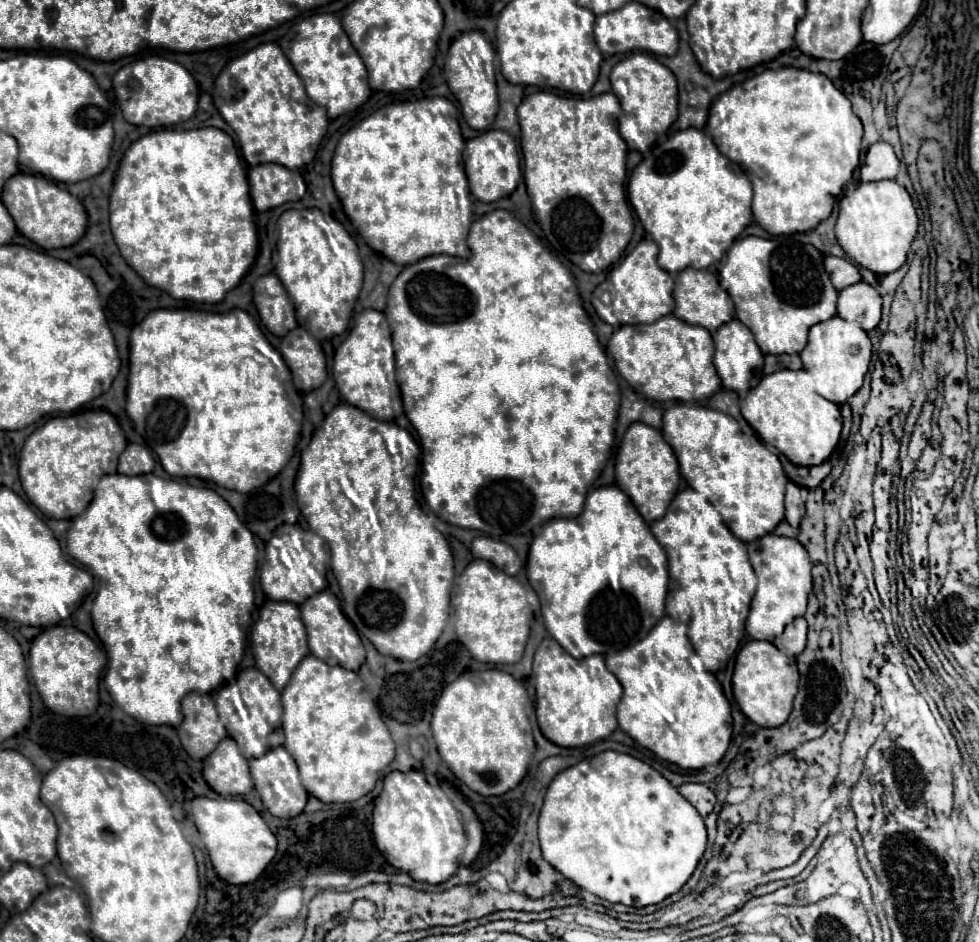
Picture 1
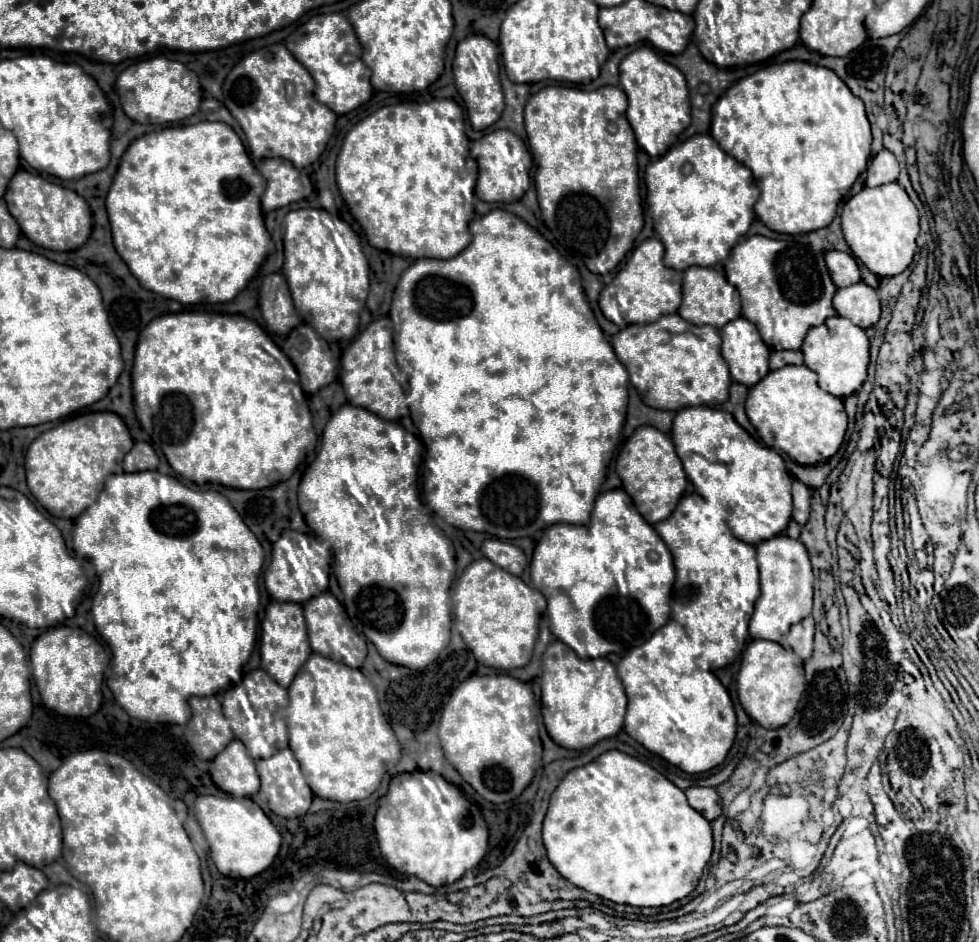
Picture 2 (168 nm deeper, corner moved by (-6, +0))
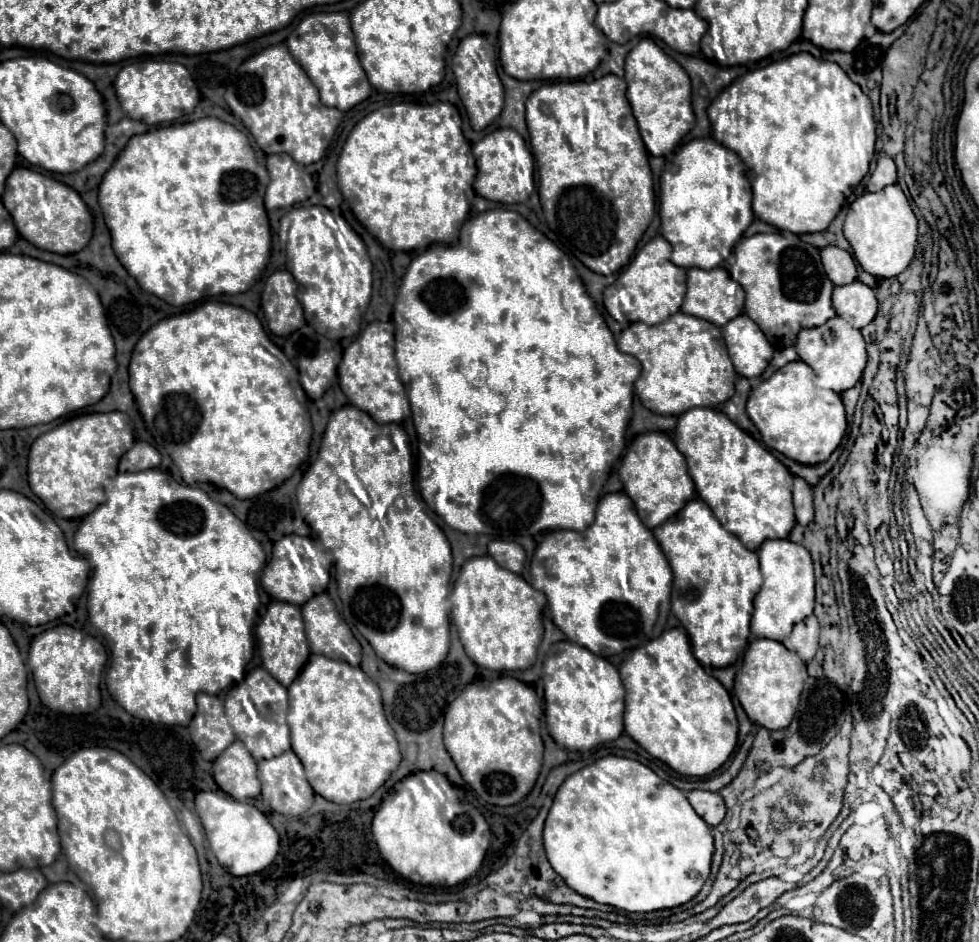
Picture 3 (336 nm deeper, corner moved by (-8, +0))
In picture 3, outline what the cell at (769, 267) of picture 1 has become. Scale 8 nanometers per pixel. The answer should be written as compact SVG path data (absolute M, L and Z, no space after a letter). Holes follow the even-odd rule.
M773 232L773 234L755 234L749 238L741 238L741 242L733 250L733 264L729 274L735 282L739 282L745 290L745 314L765 332L765 338L775 350L795 346L797 334L803 328L815 328L825 324L835 316L835 308L831 304L833 282L825 276L819 248L803 242L797 234L791 232Z

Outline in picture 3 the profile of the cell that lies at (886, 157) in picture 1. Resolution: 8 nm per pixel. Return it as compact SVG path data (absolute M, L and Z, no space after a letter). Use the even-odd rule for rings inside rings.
M879 154L877 168L875 168L875 172L871 174L871 178L867 182L867 190L869 192L877 192L877 190L883 190L885 186L895 184L895 182L897 182L895 162L887 154Z

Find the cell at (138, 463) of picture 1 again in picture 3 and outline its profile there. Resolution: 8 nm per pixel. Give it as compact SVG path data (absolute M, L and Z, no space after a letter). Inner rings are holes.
M135 442L135 446L121 458L121 472L141 472L149 468L157 468L161 462L161 454L147 442Z

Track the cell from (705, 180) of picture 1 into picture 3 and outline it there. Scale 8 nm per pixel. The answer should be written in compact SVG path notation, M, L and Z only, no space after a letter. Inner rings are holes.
M697 138L683 144L673 154L671 162L665 164L665 170L661 176L659 218L661 218L661 234L673 246L671 262L681 268L697 266L697 268L711 270L719 266L731 254L735 242L743 236L743 232L749 228L753 220L751 198L753 198L753 192L745 176L745 164L735 152L731 152L723 144L717 144L717 140L713 138Z

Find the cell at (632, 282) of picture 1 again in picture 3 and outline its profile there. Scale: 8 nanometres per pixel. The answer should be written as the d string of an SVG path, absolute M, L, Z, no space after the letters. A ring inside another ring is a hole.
M655 236L653 240L649 240L631 260L631 264L619 274L619 278L615 280L615 284L605 288L605 296L603 296L603 304L607 308L607 312L623 326L633 324L635 322L645 322L645 324L659 324L663 320L667 320L671 314L679 312L683 298L685 298L685 268L675 266L669 256L671 256L671 244L663 238L663 236Z

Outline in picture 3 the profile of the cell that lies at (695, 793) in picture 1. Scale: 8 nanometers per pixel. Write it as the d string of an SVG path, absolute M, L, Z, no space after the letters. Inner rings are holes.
M691 790L687 792L687 800L693 806L693 810L709 824L717 826L725 818L725 804L719 792L707 792L707 790Z

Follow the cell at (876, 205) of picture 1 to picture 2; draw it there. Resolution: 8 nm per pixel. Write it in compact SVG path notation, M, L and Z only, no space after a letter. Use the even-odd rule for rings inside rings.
M883 184L879 188L863 188L843 206L843 236L855 254L873 274L897 276L913 260L915 238L919 234L919 212L907 192L897 184Z

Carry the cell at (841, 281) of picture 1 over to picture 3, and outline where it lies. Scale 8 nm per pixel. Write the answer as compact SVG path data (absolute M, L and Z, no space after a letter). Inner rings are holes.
M825 246L821 250L821 262L827 276L837 286L851 284L857 278L857 266L855 266L853 256L837 246Z

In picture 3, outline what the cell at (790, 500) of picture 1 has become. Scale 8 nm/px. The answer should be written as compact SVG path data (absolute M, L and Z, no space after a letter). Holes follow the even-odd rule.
M795 478L793 504L795 504L797 522L801 526L807 526L813 520L813 488L803 478Z

